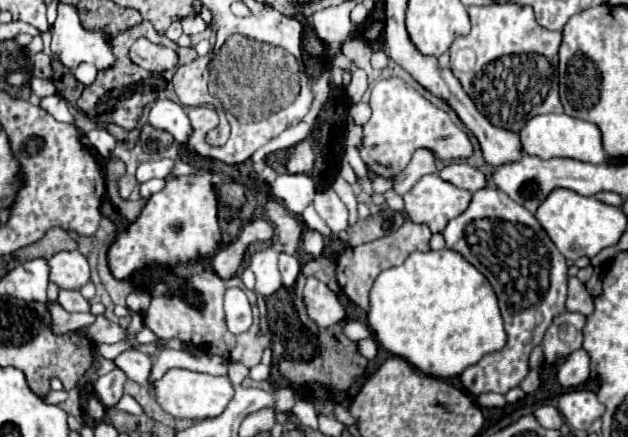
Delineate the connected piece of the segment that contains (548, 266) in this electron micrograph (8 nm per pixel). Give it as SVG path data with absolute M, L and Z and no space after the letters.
M482 188L474 192L466 212L450 220L442 236L446 238L446 248L462 254L488 278L498 296L498 306L508 334L506 346L502 350L486 354L478 364L462 372L462 384L474 396L484 392L506 394L508 390L516 388L530 372L530 352L534 346L542 344L542 336L550 322L558 314L566 312L566 258L562 258L554 242L550 242L550 236L546 230L542 230L534 214L496 188Z

